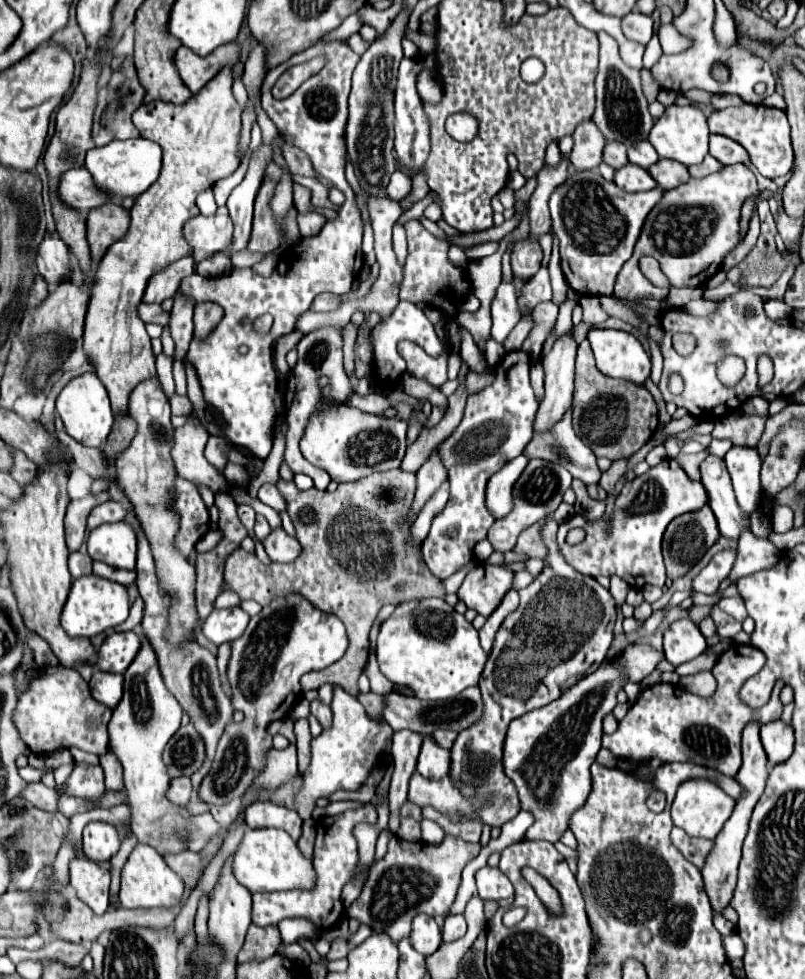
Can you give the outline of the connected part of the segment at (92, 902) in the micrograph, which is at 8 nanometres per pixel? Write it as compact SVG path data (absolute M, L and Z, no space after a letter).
M72 859L70 885L76 889L80 901L84 901L96 915L104 915L108 909L110 873L98 867L94 861Z

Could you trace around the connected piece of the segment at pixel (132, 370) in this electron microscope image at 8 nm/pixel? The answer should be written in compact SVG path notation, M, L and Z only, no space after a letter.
M222 69L200 93L192 95L192 99L184 105L172 105L162 101L152 101L140 105L132 115L132 121L144 139L160 143L164 151L162 173L156 183L152 183L142 195L136 197L134 207L130 209L130 229L128 235L114 243L96 269L96 285L90 293L90 305L86 313L84 325L84 349L88 353L90 363L96 367L96 375L104 383L114 415L120 415L128 409L130 391L142 383L146 377L156 375L155 355L152 353L151 339L144 329L144 321L138 317L138 303L142 301L148 279L160 273L166 265L178 259L192 255L192 247L184 239L182 227L188 219L196 217L200 211L196 207L198 193L212 189L216 181L232 175L238 169L238 137L240 137L240 115L242 109L232 95L232 69Z

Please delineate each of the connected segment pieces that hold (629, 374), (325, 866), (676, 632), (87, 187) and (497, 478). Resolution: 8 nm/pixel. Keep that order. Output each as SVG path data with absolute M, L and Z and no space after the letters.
M592 327L586 337L594 351L596 365L604 375L644 387L650 377L650 357L634 335L616 329Z
M366 803L362 809L346 811L334 817L324 817L316 823L316 845L314 845L314 869L318 873L316 887L312 891L276 891L276 893L254 893L254 909L252 909L252 923L258 927L276 925L282 919L290 917L310 917L322 931L330 929L342 917L342 903L340 893L342 887L352 879L354 869L358 865L358 845L354 837L356 823L370 823L376 825L376 811L372 803Z
M678 619L664 631L664 653L672 665L682 665L702 655L704 649L706 639L690 619Z
M84 167L70 169L62 175L58 183L58 195L70 207L84 209L84 211L90 211L110 201L110 195L106 195L104 191L98 191L90 171L86 171Z
M520 455L488 479L486 507L494 519L502 519L504 515L508 515L512 511L512 507L514 507L512 487L518 481L518 477L526 465L528 465L528 459L524 455Z

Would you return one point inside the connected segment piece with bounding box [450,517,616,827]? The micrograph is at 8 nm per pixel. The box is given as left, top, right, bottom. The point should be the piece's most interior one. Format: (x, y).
(525, 671)

